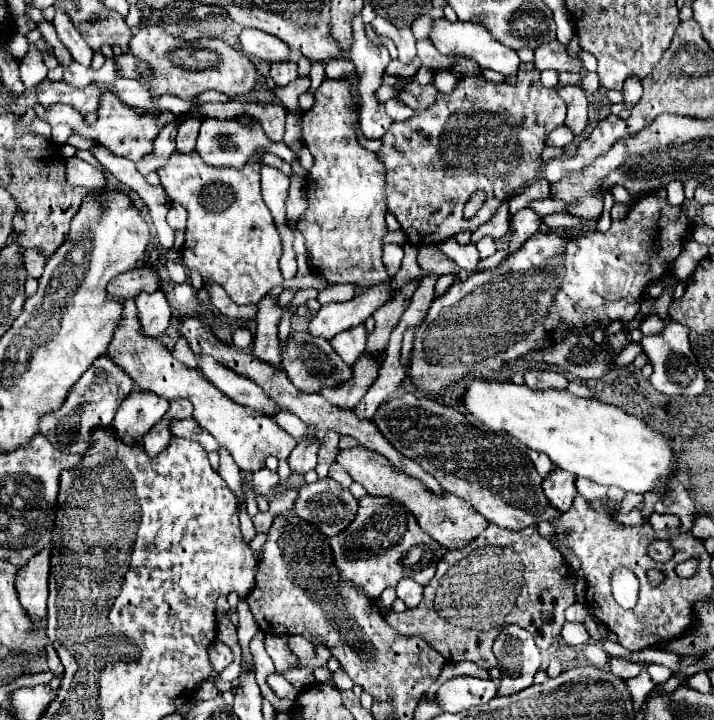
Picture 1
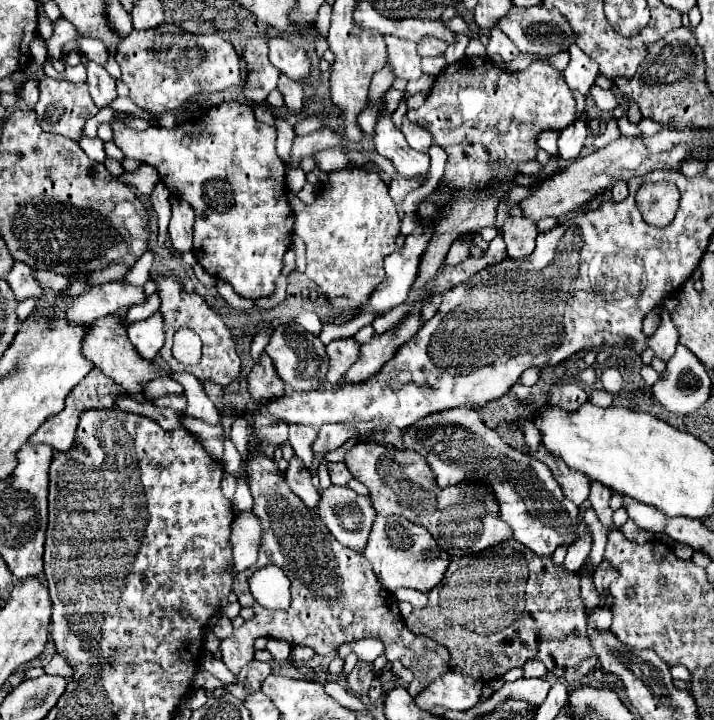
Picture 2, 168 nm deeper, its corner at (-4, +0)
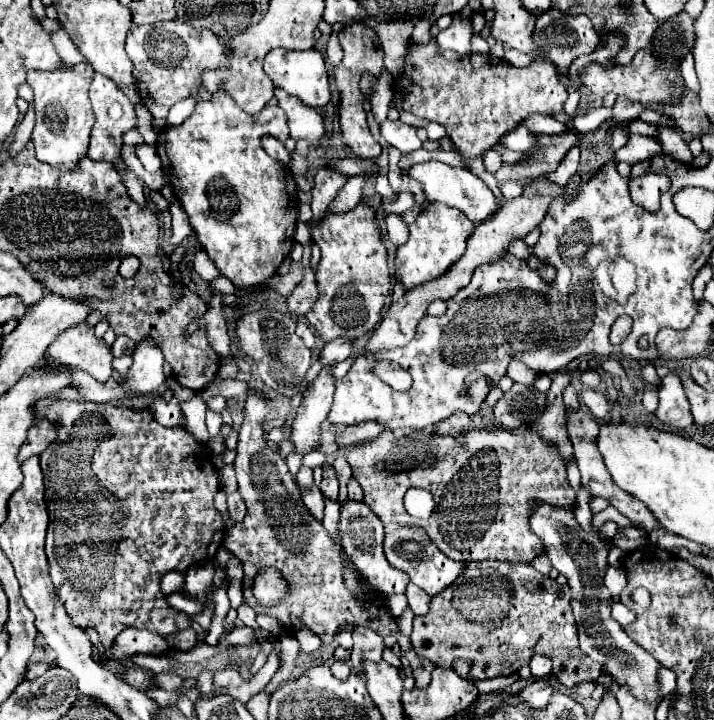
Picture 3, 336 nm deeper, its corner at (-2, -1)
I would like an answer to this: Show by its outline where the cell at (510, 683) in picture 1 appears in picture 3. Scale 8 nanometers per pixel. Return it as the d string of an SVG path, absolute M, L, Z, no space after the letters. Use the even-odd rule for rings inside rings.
M536 654L536 656L532 656L532 660L530 660L530 670L532 670L532 676L534 676L534 678L544 680L544 678L550 676L552 662L550 662L550 658Z

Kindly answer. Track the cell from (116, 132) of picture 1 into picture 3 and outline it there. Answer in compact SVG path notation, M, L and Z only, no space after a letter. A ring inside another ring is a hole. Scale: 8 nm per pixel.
M216 92L208 102L198 102L194 114L186 122L180 126L168 126L166 132L160 132L156 144L156 152L162 160L162 172L168 178L178 202L184 206L196 240L206 250L218 272L226 276L238 290L260 286L277 273L282 260L292 250L298 222L296 182L284 164L264 152L262 136L266 134L282 140L288 138L284 110L278 106L266 106L260 114L250 116L242 112L228 94Z

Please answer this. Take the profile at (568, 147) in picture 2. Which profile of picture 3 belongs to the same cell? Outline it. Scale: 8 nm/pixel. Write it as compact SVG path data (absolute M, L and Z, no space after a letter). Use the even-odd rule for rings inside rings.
M574 146L574 150L568 150L568 154L560 162L560 166L552 174L548 174L546 178L550 182L566 186L578 176L578 162L580 162L580 146Z

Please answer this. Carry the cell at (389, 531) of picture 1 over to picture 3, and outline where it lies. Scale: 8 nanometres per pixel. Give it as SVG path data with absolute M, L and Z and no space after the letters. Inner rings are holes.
M388 524L386 526L386 538L384 538L384 554L388 558L388 562L406 572L410 576L410 582L420 586L426 594L436 596L438 592L442 592L446 586L450 586L460 570L462 570L462 562L450 560L448 556L444 556L434 542L430 540L430 536L424 532L424 528L420 526L400 526L400 524Z

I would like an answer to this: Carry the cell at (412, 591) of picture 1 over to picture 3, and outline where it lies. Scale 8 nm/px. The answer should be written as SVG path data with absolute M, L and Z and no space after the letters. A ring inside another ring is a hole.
M408 584L406 598L408 598L408 606L414 610L414 614L426 614L428 612L430 596L422 588L418 588L414 584Z

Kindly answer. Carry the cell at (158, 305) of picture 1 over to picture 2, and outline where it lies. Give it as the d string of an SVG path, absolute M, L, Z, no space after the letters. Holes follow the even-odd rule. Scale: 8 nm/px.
M154 313L152 317L148 317L144 321L130 323L128 325L128 339L142 359L148 359L148 361L156 359L158 351L164 345L162 317L158 317L158 313Z

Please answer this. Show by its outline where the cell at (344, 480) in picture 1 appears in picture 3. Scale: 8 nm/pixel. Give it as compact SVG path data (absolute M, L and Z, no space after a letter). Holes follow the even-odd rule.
M324 468L324 480L320 484L320 490L326 498L338 500L338 476L332 468Z

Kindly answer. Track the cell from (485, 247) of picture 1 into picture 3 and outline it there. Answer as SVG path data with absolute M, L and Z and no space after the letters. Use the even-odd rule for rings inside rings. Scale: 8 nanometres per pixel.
M432 202L418 218L410 224L410 238L406 244L396 248L396 282L406 290L424 284L428 280L438 278L446 272L466 250L466 240L472 234L472 222L468 222L466 214L456 208L444 206L440 202Z

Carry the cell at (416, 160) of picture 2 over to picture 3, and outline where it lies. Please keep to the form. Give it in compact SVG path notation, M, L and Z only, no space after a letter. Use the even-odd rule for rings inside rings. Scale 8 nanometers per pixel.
M430 160L426 164L414 164L414 166L410 166L408 168L408 178L412 178L412 180L416 180L416 182L422 184L422 192L424 192L426 200L430 200L430 202L442 202L446 206L458 208L474 224L482 222L484 218L488 218L490 214L494 214L496 208L498 208L496 200L494 200L494 194L488 190L488 186L478 176L474 176L468 170L452 168L452 166L444 164L444 162Z

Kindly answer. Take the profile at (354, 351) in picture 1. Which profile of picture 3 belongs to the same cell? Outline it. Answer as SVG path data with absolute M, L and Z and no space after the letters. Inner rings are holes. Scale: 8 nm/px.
M334 366L322 368L316 380L306 388L296 418L292 422L292 436L290 440L296 444L300 454L312 450L320 442L320 424L326 420L332 396L336 390L336 378L332 376Z

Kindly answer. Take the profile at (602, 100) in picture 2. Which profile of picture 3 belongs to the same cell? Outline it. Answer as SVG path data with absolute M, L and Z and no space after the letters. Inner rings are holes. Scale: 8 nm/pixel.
M649 109L640 114L640 119L651 124L662 124L663 126L674 127L674 120L660 112Z

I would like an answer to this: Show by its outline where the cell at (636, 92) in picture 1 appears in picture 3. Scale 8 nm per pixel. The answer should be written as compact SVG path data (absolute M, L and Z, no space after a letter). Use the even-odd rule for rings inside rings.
M640 118L632 120L628 126L628 132L632 134L644 134L644 136L656 136L656 126L650 126L648 122L642 122Z

